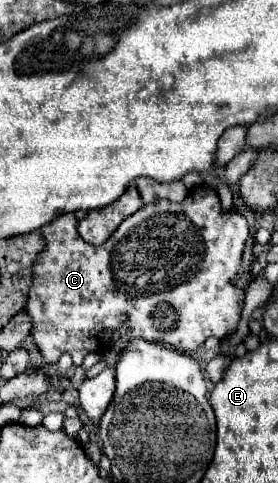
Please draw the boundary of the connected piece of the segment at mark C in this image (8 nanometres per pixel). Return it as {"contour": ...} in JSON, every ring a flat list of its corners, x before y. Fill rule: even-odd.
{"contour":[[200,186,196,190,190,190,190,194,186,196,184,202,180,204,172,204,172,202,156,202,156,204,148,204,148,206,142,206,136,214,132,214,130,218,126,218,118,230,102,244,102,246,94,246,94,244,88,244,80,234,78,234,78,220,74,214,64,214,60,218,56,218,56,222,50,222,48,226,42,226,42,240,44,240,44,250,40,252,40,256,36,258,34,266,32,266,32,284,30,284,30,294,28,294,28,304,26,304,26,312,30,314,32,318,32,338,44,358,46,364,56,364,58,358,62,354,70,354,72,360,74,360,74,366,80,366,84,356,88,352,106,352,110,346,112,346,112,340,114,340,114,332,116,328,120,326,120,318,122,314,128,314,128,320,130,320,130,336,128,340,146,340,146,342,158,342,158,344,164,344,164,346,172,346,180,352,196,352,202,342,208,338,208,336,216,336,216,338,224,338,228,332,236,330,238,322,240,322,240,302,244,300,244,290,236,288,230,280,236,278,236,274,240,272,240,264,242,264,242,250,244,250,244,242,248,238,248,224,246,224,246,218,238,212,232,210,232,214,222,214,222,208,220,208,220,198,216,196,216,192,208,186],[162,304,170,304,176,312,178,312,178,322,176,322,176,328,162,328,158,324,152,322,152,310,156,306,162,306]]}

